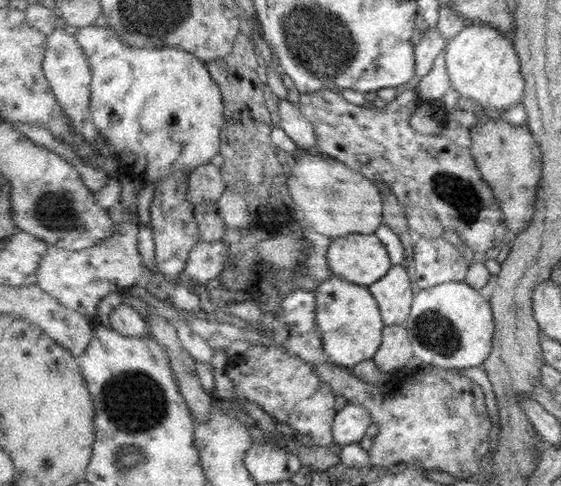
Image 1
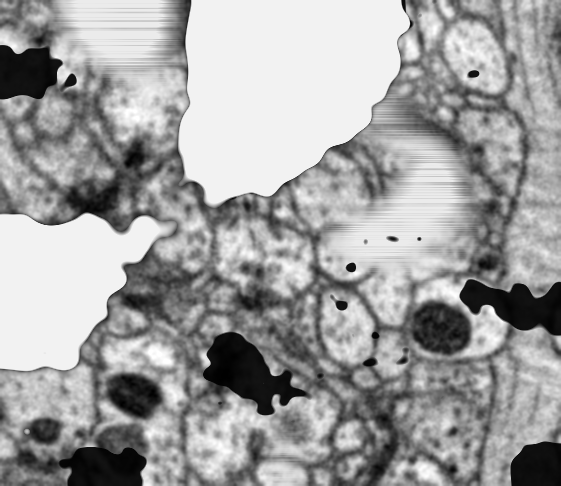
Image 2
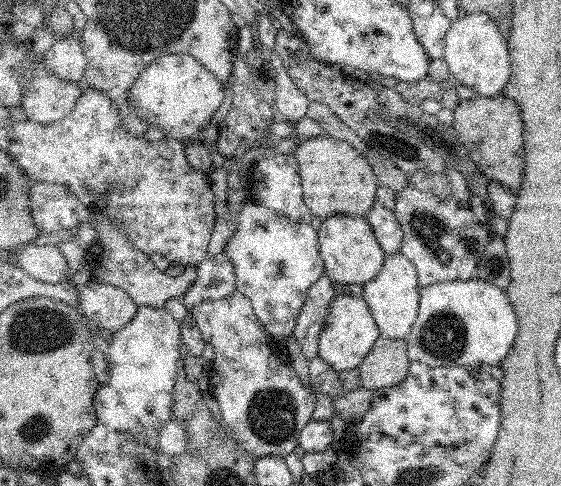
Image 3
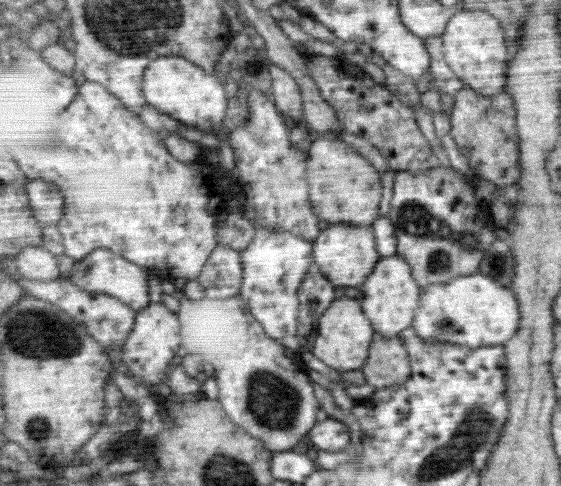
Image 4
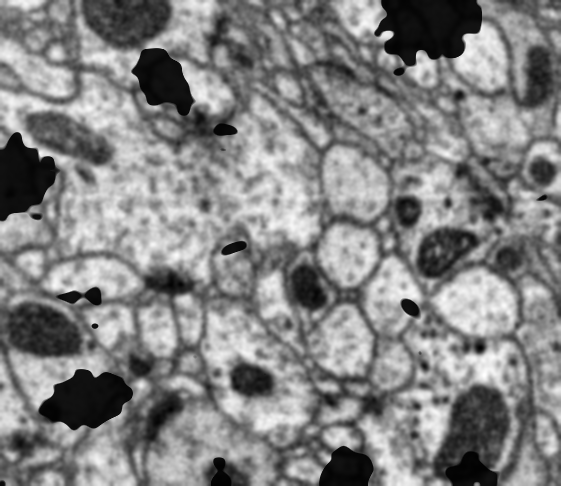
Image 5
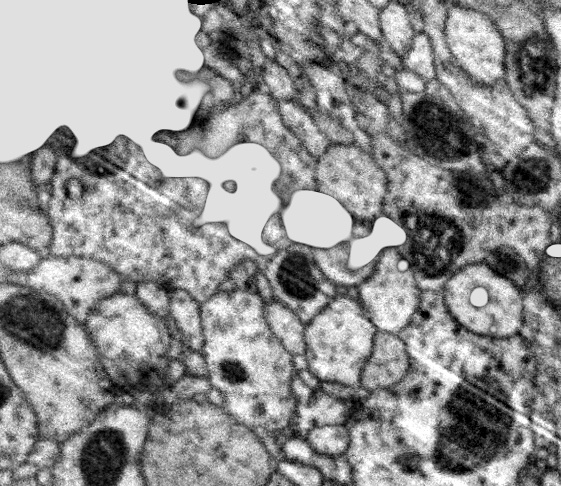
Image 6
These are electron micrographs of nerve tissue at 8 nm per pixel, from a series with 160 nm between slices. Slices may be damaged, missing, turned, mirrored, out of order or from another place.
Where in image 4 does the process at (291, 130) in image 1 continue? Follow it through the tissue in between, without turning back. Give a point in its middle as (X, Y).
(289, 100)

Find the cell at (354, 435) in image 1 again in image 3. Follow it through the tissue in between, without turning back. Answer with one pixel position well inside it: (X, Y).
(316, 436)

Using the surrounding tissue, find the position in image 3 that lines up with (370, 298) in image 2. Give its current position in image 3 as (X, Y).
(379, 305)

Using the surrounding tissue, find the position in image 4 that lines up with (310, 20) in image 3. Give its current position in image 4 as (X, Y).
(308, 9)

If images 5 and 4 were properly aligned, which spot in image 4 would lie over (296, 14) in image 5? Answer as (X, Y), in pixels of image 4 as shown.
(290, 9)

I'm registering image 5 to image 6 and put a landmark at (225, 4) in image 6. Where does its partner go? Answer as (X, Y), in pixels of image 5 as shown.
(227, 7)

